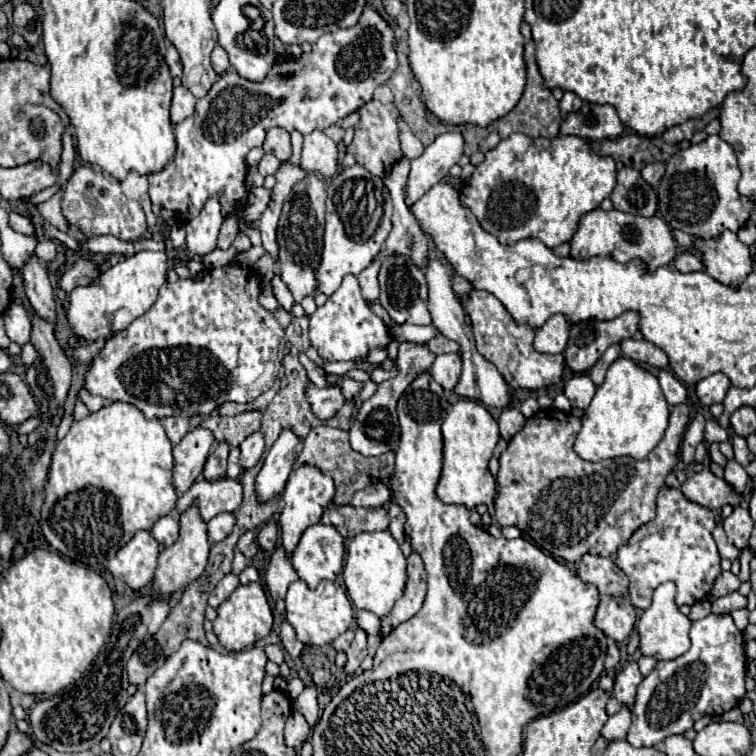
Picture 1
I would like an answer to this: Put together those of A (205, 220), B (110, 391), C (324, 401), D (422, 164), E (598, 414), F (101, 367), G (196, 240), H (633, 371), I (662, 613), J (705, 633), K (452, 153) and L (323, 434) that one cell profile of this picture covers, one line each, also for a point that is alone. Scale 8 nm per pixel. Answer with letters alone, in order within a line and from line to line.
A G
B F
C
D K
E H
I
J
L

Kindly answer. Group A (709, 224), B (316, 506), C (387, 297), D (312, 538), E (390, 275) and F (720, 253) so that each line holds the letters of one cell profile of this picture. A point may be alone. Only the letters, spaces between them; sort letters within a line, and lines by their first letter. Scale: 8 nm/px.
A
B
C E
D
F

